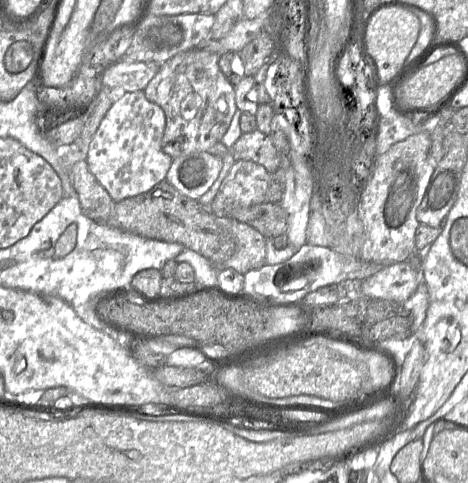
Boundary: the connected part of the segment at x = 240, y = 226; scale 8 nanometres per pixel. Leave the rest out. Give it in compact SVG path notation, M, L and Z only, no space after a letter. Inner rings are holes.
M217 217L217 220L219 225L230 233L237 245L235 254L223 264L215 265L218 269L234 269L244 275L265 265L266 237L250 225L231 217Z

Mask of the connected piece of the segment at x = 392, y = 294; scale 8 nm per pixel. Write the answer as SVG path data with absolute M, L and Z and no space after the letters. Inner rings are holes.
M399 262L382 268L359 283L362 296L385 303L403 303L415 293L421 282L421 273L413 270L407 262Z

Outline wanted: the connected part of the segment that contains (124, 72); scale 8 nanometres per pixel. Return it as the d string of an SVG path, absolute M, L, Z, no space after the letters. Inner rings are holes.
M118 62L101 75L102 89L110 91L143 91L163 63Z

